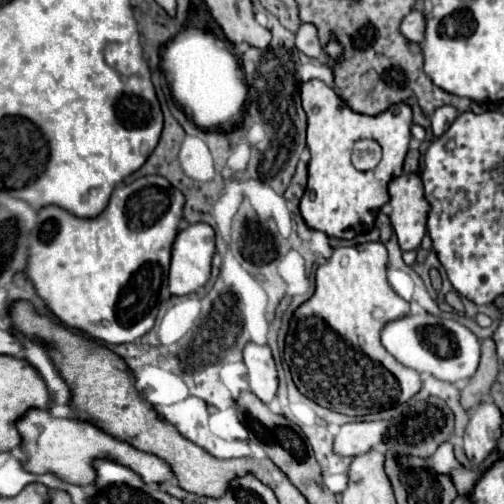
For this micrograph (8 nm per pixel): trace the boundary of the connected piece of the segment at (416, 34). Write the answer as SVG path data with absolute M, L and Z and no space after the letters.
M412 10L408 16L404 16L404 20L400 24L400 32L406 36L406 40L420 44L424 40L424 16L422 16L422 12Z

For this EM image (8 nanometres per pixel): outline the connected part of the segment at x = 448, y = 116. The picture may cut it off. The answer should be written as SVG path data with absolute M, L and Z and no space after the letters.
M442 106L442 108L436 108L434 112L432 112L432 132L434 132L434 136L438 138L438 136L442 136L444 132L446 132L446 128L456 120L456 116L458 116L458 110L454 108L454 106Z

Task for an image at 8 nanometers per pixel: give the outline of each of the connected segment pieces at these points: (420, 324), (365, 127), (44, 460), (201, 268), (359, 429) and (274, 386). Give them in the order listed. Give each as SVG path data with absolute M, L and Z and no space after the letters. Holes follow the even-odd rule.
M406 314L386 324L380 332L382 346L404 366L432 374L444 382L458 382L474 376L480 360L478 338L462 324L434 314Z
M322 80L304 82L300 86L300 96L308 116L308 148L312 154L308 162L308 186L300 200L302 218L310 228L334 238L342 238L344 230L354 228L358 222L362 222L366 228L372 228L376 212L390 200L388 182L402 174L404 156L412 138L410 106L402 102L390 106L378 116L358 114L352 112ZM360 138L372 138L382 146L382 160L374 170L360 172L350 162L352 144Z
M28 410L24 416L18 418L16 428L22 436L22 450L26 452L24 470L32 474L54 474L62 482L88 486L94 482L94 458L106 458L112 462L118 462L130 470L134 470L146 484L158 484L172 478L172 470L164 460L158 460L158 456L148 452L138 452L126 442L120 442L112 438L110 434L102 432L90 422L82 420L70 420L70 418L54 418L46 410Z
M204 222L190 224L188 228L184 228L176 234L176 240L172 244L172 260L170 260L170 276L168 276L168 288L174 296L192 294L208 282L214 250L216 250L214 248L214 230L210 224L204 224Z
M348 422L334 436L332 450L338 456L358 456L382 444L390 422Z
M248 342L244 346L244 364L248 368L248 386L262 400L270 402L278 390L276 364L268 346Z

